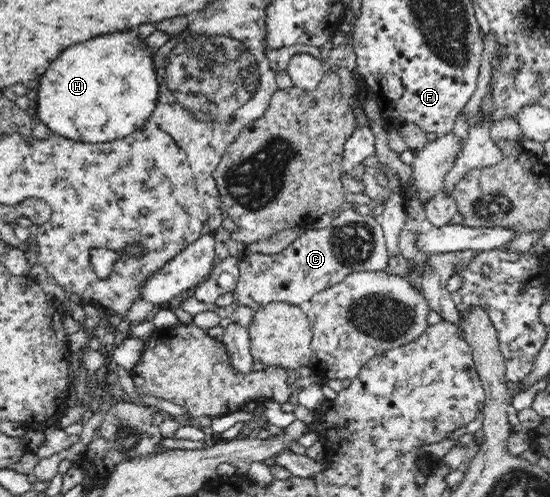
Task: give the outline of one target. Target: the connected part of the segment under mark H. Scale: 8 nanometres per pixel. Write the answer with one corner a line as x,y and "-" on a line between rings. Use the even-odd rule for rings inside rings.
126,32
76,44
60,54
40,78
33,117
54,135
87,144
116,141
146,124
159,99
153,48

